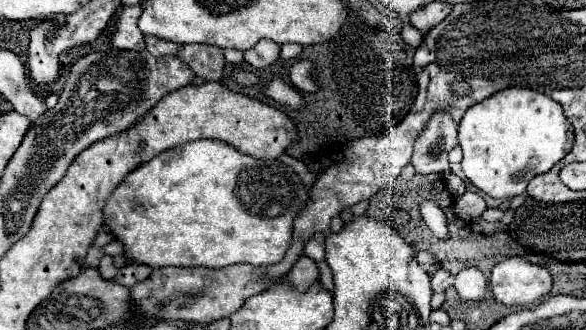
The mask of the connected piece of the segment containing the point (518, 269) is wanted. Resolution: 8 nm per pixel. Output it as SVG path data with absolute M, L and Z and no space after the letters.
M505 257L493 267L491 291L497 303L509 307L535 307L551 293L553 277L541 267L523 257Z

